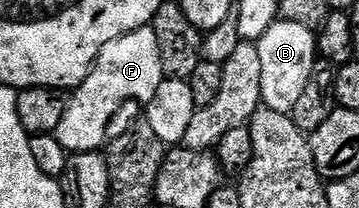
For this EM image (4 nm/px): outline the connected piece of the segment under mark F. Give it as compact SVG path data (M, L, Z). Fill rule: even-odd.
M153 25L141 26L116 40L104 44L100 56L94 61L90 75L73 91L67 101L64 120L54 130L54 138L70 154L101 151L107 145L106 129L125 102L150 103L164 81L160 44Z

